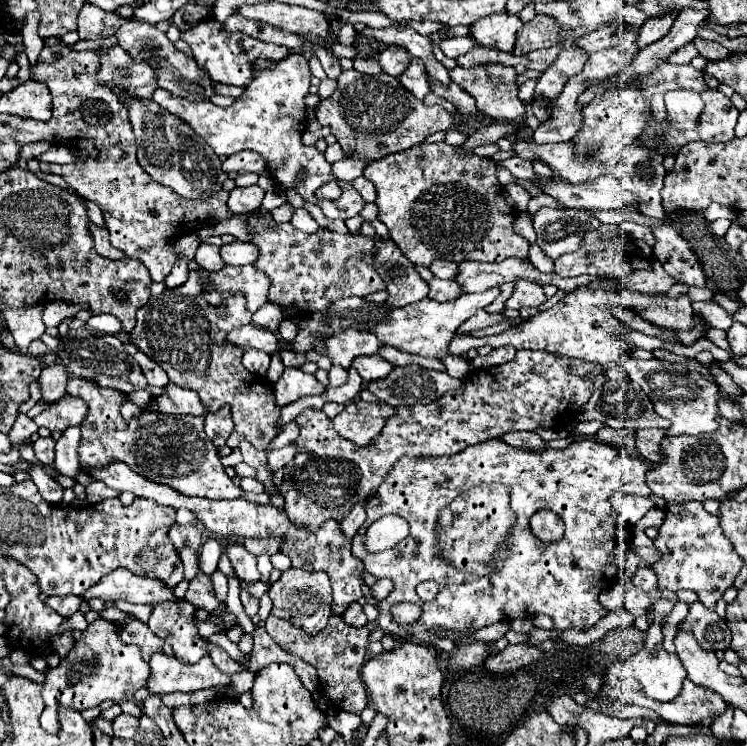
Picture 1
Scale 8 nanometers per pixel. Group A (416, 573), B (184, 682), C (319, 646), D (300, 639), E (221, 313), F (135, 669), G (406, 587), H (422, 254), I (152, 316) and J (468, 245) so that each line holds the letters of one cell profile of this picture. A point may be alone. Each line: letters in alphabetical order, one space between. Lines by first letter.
A G
B
C D
E I
F
H J

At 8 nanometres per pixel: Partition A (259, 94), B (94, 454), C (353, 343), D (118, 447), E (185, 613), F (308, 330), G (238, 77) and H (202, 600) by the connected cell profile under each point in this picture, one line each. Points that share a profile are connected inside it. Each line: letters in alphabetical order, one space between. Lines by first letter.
A
B D
C
E
F
G
H

